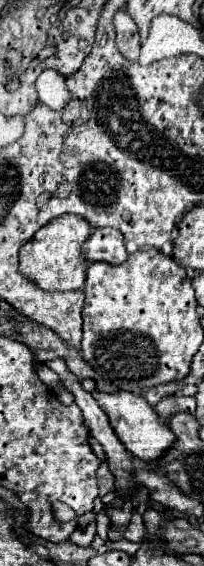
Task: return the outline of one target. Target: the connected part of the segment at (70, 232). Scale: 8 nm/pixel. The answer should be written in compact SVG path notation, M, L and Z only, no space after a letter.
M64 215L54 219L36 231L36 235L20 249L18 271L44 291L78 291L84 285L86 269L80 263L80 245L90 235L88 223L76 215Z

